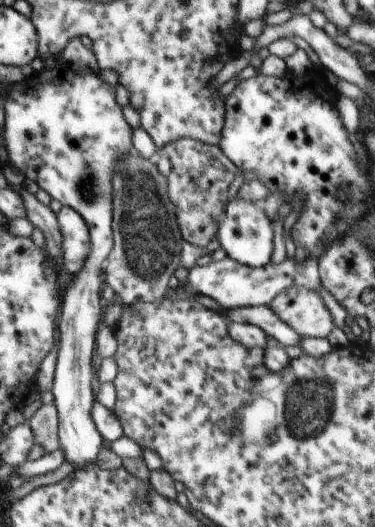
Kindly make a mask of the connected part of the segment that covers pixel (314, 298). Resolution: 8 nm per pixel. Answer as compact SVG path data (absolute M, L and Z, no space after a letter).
M304 282L294 284L279 292L272 299L269 306L280 320L291 326L301 337L315 336L326 338L335 327L330 310L327 309L324 300L320 297L320 293L310 290Z

